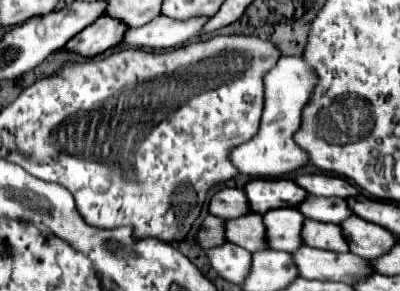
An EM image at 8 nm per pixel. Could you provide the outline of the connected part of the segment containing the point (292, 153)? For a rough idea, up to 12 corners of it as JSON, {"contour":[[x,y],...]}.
{"contour":[[302,57],[264,73],[252,141],[228,153],[244,175],[282,177],[308,163],[292,135],[314,89]]}

